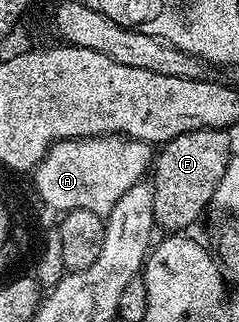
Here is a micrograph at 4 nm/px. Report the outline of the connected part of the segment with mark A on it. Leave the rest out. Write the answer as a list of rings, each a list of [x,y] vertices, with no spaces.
[[[93,136],[81,140],[59,140],[48,148],[43,155],[43,161],[33,169],[35,175],[34,195],[38,197],[48,209],[56,208],[59,214],[66,214],[73,210],[93,210],[93,214],[106,217],[113,210],[117,198],[125,194],[135,184],[148,175],[153,164],[152,145],[143,140],[128,140],[126,136]]]

